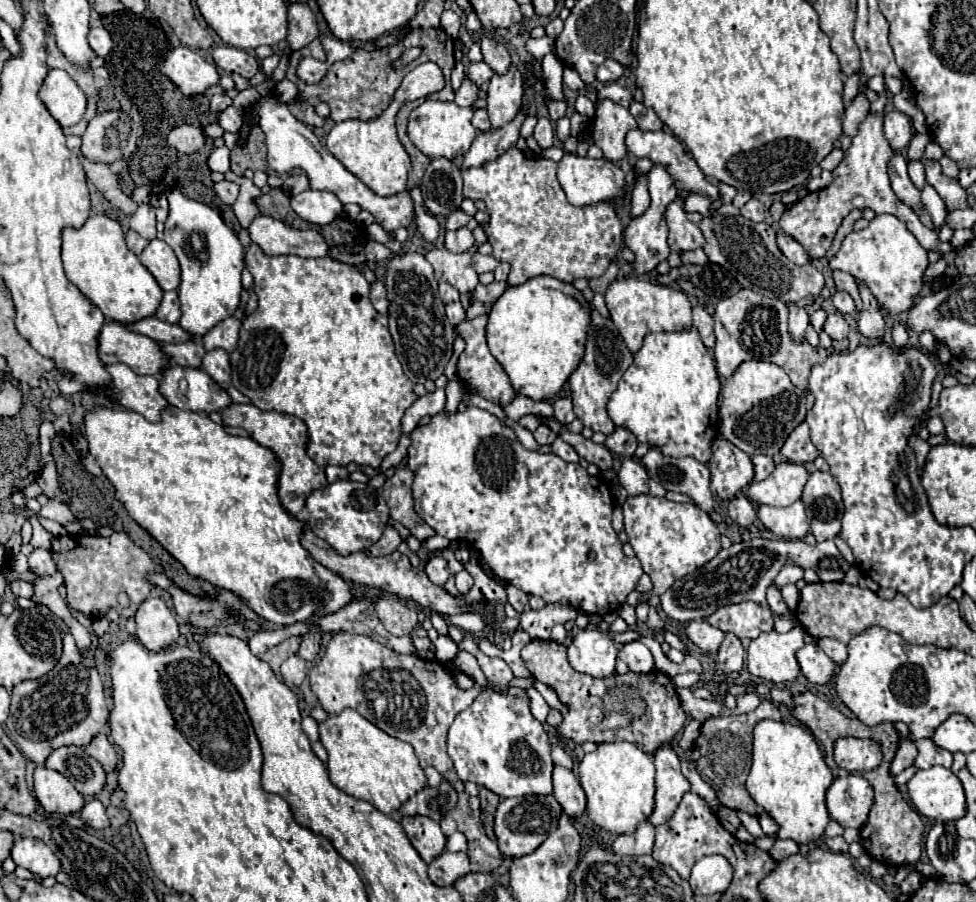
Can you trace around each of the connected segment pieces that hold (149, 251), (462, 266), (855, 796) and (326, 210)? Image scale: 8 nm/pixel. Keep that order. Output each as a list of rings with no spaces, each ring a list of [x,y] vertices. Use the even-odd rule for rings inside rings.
[[[153,239],[139,259],[163,291],[175,291],[179,287],[179,261],[175,251],[163,239]]]
[[[441,247],[431,249],[425,259],[433,265],[435,277],[451,283],[459,293],[471,293],[479,283],[469,253],[451,253],[449,249]]]
[[[861,775],[837,777],[827,789],[827,809],[841,827],[861,829],[873,805],[873,787]]]
[[[303,191],[291,197],[293,211],[311,225],[327,225],[331,223],[341,211],[341,201],[329,191]]]

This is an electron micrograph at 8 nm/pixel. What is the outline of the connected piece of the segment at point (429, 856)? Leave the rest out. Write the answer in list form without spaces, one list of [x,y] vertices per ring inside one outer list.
[[[415,815],[415,817],[403,817],[401,825],[403,825],[411,845],[417,849],[417,853],[421,855],[421,859],[425,863],[433,861],[433,857],[439,857],[445,851],[447,839],[437,821]]]

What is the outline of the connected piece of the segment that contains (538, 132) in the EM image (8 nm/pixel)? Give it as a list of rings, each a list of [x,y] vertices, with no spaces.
[[[539,119],[539,123],[535,125],[535,133],[533,133],[533,137],[535,137],[535,141],[539,143],[539,147],[541,149],[547,149],[547,147],[551,147],[553,145],[553,141],[555,141],[555,131],[553,131],[553,125],[551,125],[551,121],[549,119]]]

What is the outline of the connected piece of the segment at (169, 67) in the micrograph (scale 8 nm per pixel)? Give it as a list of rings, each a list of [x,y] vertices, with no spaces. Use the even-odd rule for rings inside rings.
[[[177,45],[161,59],[161,73],[169,77],[183,95],[203,93],[207,87],[219,83],[219,73],[213,63],[207,63],[199,51]]]

